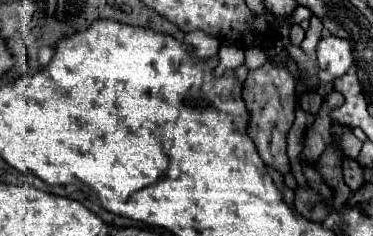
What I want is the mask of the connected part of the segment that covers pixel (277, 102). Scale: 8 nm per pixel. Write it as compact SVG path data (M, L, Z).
M264 63L260 69L254 69L248 73L244 89L242 89L242 99L250 113L246 131L254 139L262 161L280 173L288 173L290 165L288 165L288 155L286 155L286 133L294 123L294 77L292 73L288 69L278 69L270 63Z

